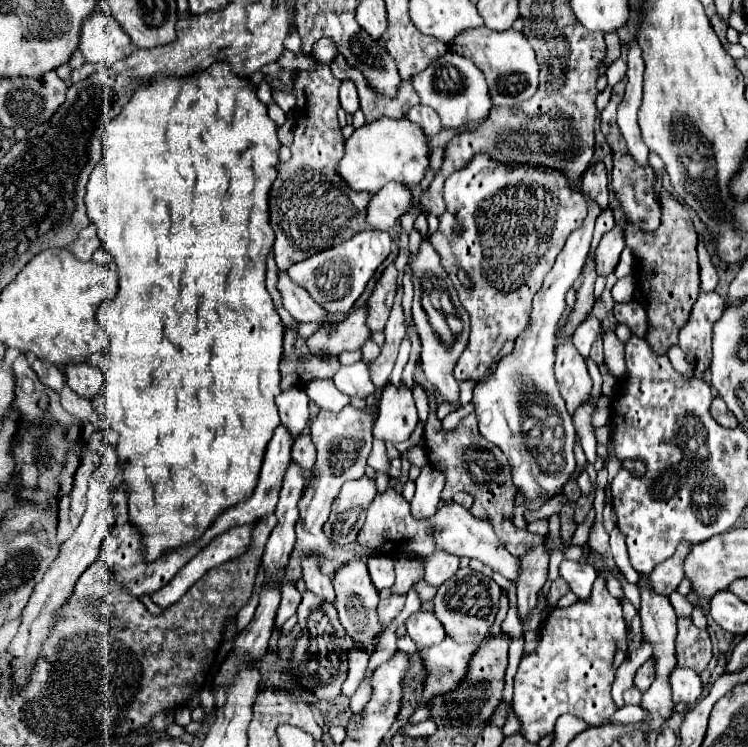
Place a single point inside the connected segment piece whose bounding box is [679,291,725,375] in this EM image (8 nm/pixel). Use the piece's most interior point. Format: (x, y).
(695, 339)

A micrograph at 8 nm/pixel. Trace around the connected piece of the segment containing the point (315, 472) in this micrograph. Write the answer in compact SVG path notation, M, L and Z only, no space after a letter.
M377 403L371 407L363 407L363 409L357 409L353 405L345 405L337 413L319 411L315 421L311 423L311 437L313 437L313 443L317 447L317 461L311 469L311 481L309 481L309 485L303 491L303 497L299 501L299 521L295 523L295 533L297 533L295 549L293 549L289 563L285 565L285 569L277 581L277 587L273 583L273 585L267 585L267 589L281 591L283 585L297 583L299 579L303 579L303 567L299 565L299 557L303 557L303 553L319 553L319 557L323 557L323 561L333 561L337 565L345 565L351 559L363 559L351 551L345 551L341 547L333 547L327 541L327 537L323 535L323 523L329 517L331 503L337 497L341 485L345 481L359 479L365 473L367 457L371 453L371 443L373 443L371 429L373 429L375 417L377 417Z

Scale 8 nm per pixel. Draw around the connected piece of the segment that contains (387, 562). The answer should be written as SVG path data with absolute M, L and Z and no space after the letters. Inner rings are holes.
M371 557L367 561L367 567L371 573L371 581L379 591L385 587L391 587L395 583L393 559L391 557Z

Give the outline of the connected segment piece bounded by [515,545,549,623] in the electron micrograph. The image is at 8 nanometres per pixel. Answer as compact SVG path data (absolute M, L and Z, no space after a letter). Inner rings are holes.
M543 545L535 547L531 553L527 553L521 559L521 577L517 579L517 613L521 617L521 623L525 623L531 615L531 611L537 605L537 591L545 585L547 579L547 565L549 555Z

